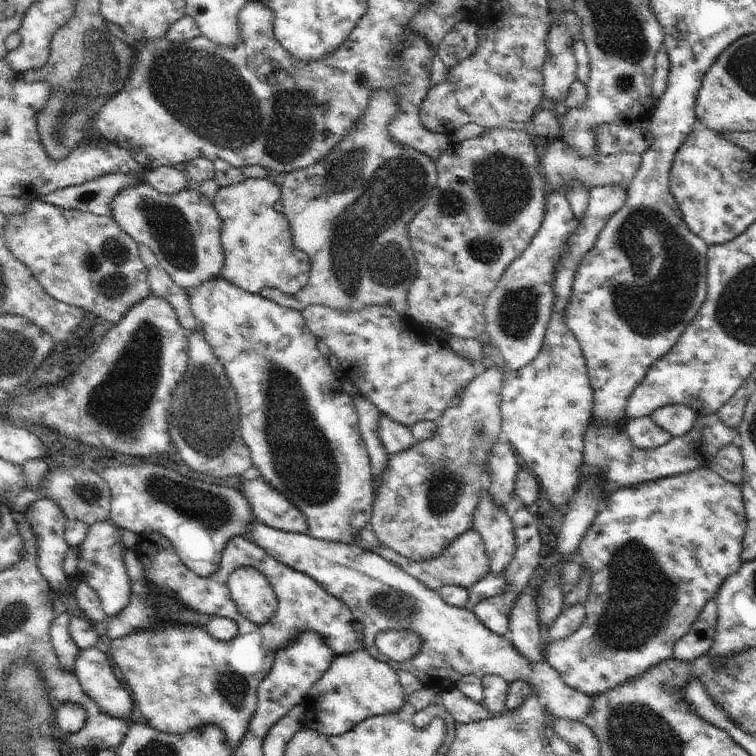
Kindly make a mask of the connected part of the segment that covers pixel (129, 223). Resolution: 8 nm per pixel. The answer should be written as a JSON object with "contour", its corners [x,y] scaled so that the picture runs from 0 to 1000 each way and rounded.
{"contour":[[[189,239],[183,246],[172,246],[172,249],[161,251],[161,257],[156,257],[156,262],[151,262],[146,267],[146,275],[148,275],[147,288],[153,291],[153,296],[167,310],[175,312],[183,324],[196,325],[209,341],[216,357],[225,362],[225,368],[241,384],[267,378],[270,373],[291,366],[291,360],[296,353],[296,333],[291,312],[294,288],[286,280],[282,267],[270,262],[257,245],[253,243],[243,251],[238,251],[235,257],[222,258],[209,254],[197,242]]]}

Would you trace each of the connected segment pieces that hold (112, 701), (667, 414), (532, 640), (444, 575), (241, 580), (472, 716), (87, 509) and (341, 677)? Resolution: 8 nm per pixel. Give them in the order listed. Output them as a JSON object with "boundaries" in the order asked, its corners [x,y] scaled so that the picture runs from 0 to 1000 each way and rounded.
{"boundaries":[[[[126,856],[107,860],[98,876],[98,890],[111,917],[148,950],[173,952],[177,938],[169,910],[159,905],[142,866]]],[[[902,534],[881,536],[870,540],[861,553],[873,566],[881,569],[889,578],[910,574],[921,561],[922,546]]],[[[696,776],[675,807],[672,847],[688,868],[696,868],[704,878],[720,874],[720,852],[710,820],[709,778]]],[[[626,700],[608,706],[606,712],[601,712],[601,717],[595,717],[595,722],[590,722],[585,728],[585,733],[579,738],[563,741],[563,743],[549,743],[542,738],[536,738],[521,730],[511,722],[489,722],[491,730],[503,733],[505,738],[524,746],[532,751],[541,762],[550,765],[554,770],[563,772],[569,780],[579,782],[590,774],[611,775],[611,778],[622,779],[643,763],[648,758],[648,738],[646,738],[638,716],[638,709]]],[[[337,750],[312,751],[302,762],[302,778],[315,810],[336,825],[352,825],[365,812],[368,791],[351,759]]],[[[604,909],[590,913],[581,919],[582,930],[593,939],[604,958],[632,955],[640,950],[651,950],[655,944],[648,943],[638,931],[630,931],[627,926],[614,921],[611,913]]],[[[108,616],[95,619],[95,622],[63,619],[50,649],[56,659],[71,661],[74,669],[82,672],[82,677],[90,688],[106,689],[116,694],[122,694],[124,690],[148,690],[148,685],[146,685],[146,648],[140,638],[134,628],[111,622]]],[[[487,860],[460,862],[460,865],[443,868],[437,884],[406,917],[399,929],[399,934],[403,937],[401,963],[415,966],[415,971],[421,968],[423,974],[452,974],[481,952],[508,950],[511,946],[526,943],[526,939],[534,934],[537,923],[538,919],[529,906],[526,892],[513,878],[489,868]]]]}

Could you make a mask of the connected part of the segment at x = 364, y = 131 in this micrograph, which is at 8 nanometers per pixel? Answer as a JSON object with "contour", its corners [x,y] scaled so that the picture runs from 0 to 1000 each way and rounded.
{"contour":[[[500,116],[489,124],[489,135],[487,135],[487,143],[484,143],[484,151],[468,164],[468,169],[460,175],[458,185],[452,185],[447,193],[442,193],[423,214],[413,217],[413,220],[402,222],[401,225],[389,225],[389,228],[381,228],[373,231],[373,246],[370,263],[373,267],[381,267],[384,259],[386,265],[392,262],[392,267],[386,272],[407,272],[407,270],[431,270],[431,272],[418,272],[421,275],[421,283],[423,288],[429,288],[429,299],[410,299],[407,304],[407,291],[415,291],[415,288],[405,288],[405,286],[386,286],[386,323],[389,328],[394,328],[402,336],[410,341],[410,361],[407,374],[397,386],[392,386],[389,392],[386,389],[376,389],[370,384],[362,381],[352,381],[344,386],[344,390],[358,399],[366,401],[369,405],[380,406],[392,411],[399,411],[405,405],[431,405],[431,407],[439,407],[439,410],[463,410],[463,413],[471,413],[471,410],[479,410],[484,405],[501,403],[513,405],[521,407],[522,413],[529,419],[540,419],[540,386],[542,386],[542,378],[548,376],[550,368],[552,345],[545,332],[545,323],[541,315],[541,299],[548,290],[548,286],[563,272],[566,262],[569,262],[569,254],[574,251],[577,246],[577,235],[579,235],[579,228],[577,228],[577,213],[571,212],[569,206],[553,201],[553,198],[545,198],[545,196],[534,196],[534,193],[526,193],[526,188],[521,188],[521,183],[516,183],[516,175],[513,175],[513,164],[519,161],[519,156],[526,151],[529,146],[529,138],[526,138],[526,124],[521,124],[521,119],[508,119],[508,116]]]}

